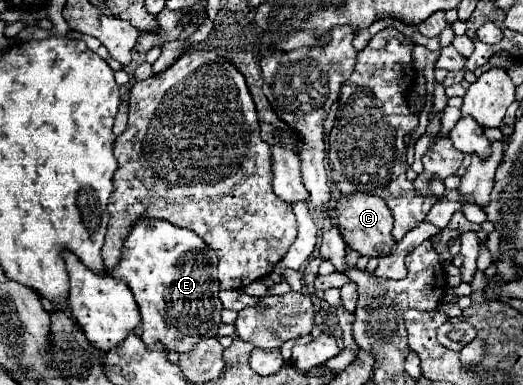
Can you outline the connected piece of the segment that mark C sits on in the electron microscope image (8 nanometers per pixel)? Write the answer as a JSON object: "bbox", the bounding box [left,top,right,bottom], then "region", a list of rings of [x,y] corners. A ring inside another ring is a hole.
{"bbox":[331,194,395,258],"region":[[[353,194],[353,196],[341,196],[337,206],[333,208],[331,216],[333,226],[337,226],[347,242],[347,246],[355,252],[359,252],[365,258],[381,258],[389,256],[395,246],[395,238],[391,234],[393,230],[393,214],[383,198],[369,196],[369,194]]]}

